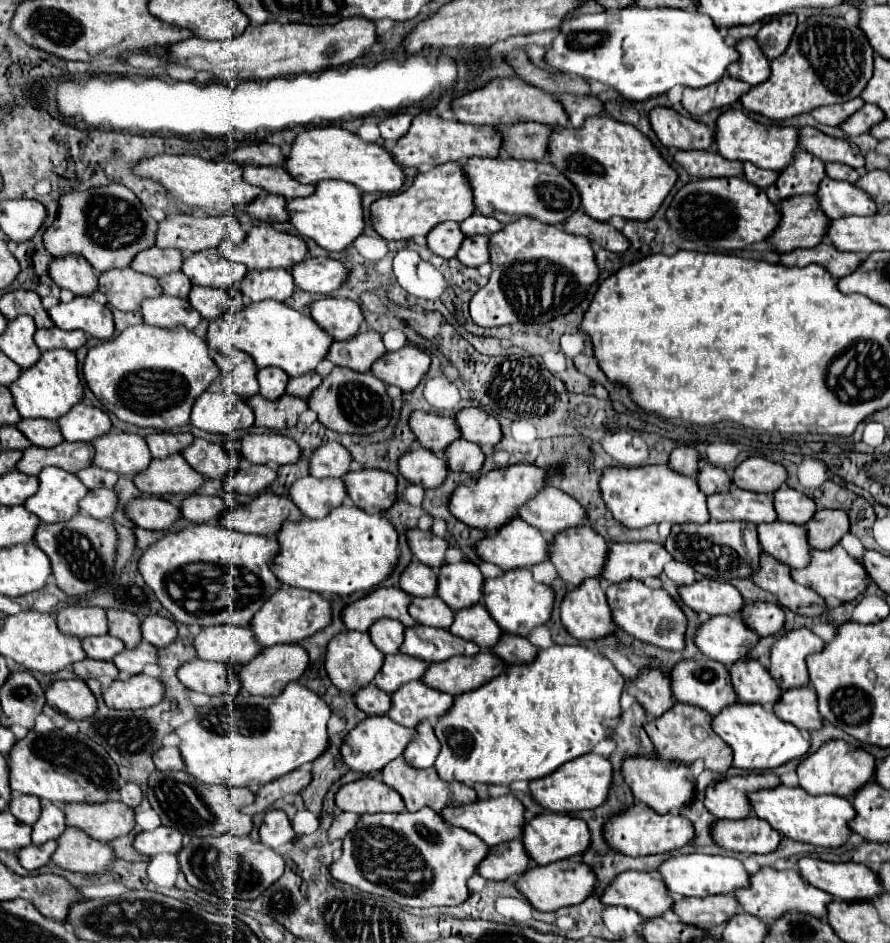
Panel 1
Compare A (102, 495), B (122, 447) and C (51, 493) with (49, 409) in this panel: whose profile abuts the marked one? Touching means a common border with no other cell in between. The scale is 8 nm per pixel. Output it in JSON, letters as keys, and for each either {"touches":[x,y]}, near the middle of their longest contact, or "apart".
{"A":"apart","B":"apart","C":"apart"}

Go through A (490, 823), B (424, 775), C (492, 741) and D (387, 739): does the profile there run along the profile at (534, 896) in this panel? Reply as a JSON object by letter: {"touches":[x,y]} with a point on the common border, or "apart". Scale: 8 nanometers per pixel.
{"A":"apart","B":"apart","C":"apart","D":"apart"}

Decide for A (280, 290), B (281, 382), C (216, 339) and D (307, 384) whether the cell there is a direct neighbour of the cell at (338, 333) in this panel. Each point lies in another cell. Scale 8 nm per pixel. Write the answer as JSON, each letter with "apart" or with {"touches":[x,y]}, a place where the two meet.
{"A":"apart","B":"apart","C":{"touches":[321,326]},"D":"apart"}

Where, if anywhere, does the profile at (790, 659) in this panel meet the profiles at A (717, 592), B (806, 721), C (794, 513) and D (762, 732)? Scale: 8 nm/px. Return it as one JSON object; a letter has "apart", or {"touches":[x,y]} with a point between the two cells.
{"A":"apart","B":{"touches":[796,687]},"C":"apart","D":"apart"}

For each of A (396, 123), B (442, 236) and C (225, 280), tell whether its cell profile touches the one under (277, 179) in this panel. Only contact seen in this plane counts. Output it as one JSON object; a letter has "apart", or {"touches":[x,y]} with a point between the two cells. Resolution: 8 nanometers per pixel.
{"A":"apart","B":"apart","C":"apart"}

